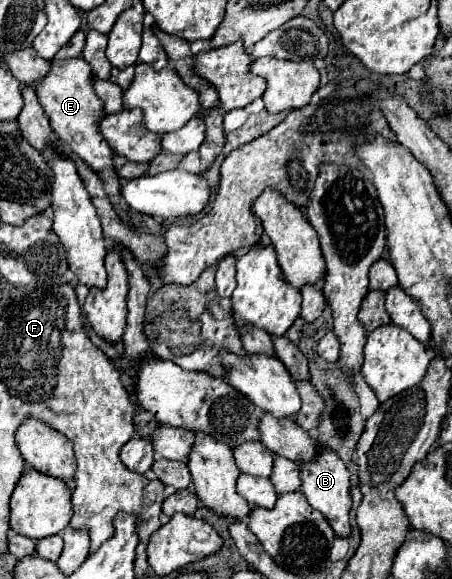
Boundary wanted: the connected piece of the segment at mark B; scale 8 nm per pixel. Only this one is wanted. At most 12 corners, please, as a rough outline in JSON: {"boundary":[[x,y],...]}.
{"boundary":[[318,448],[300,464],[302,494],[350,538],[350,472]]}

